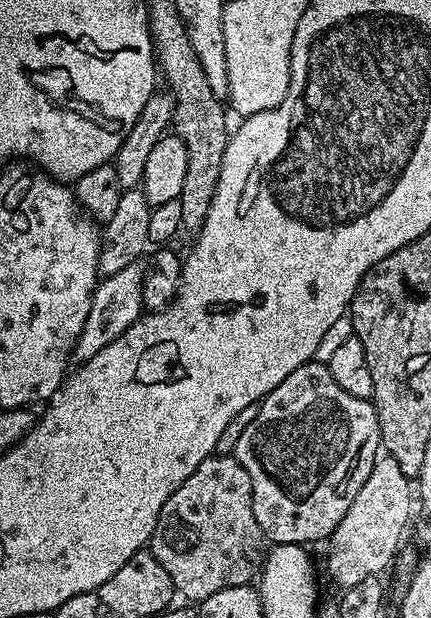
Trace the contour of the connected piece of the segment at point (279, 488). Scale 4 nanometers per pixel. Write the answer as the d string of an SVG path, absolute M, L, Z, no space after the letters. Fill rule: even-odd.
M314 359L308 361L303 367L295 367L295 371L291 371L291 375L287 375L287 379L283 379L283 383L279 383L279 387L272 389L259 402L259 415L255 415L255 419L251 419L251 423L247 423L247 428L243 430L243 435L239 435L235 456L237 462L243 467L243 471L247 471L247 475L251 475L255 519L259 519L259 527L265 532L266 538L273 545L308 546L309 541L324 542L335 531L335 527L339 527L343 515L347 515L351 503L355 503L355 495L359 495L359 487L363 487L363 483L367 483L367 479L371 475L371 467L375 463L381 448L379 415L372 400L355 399L355 395L343 391L343 387L339 387L339 383L335 383L335 375L331 375L328 364Z

